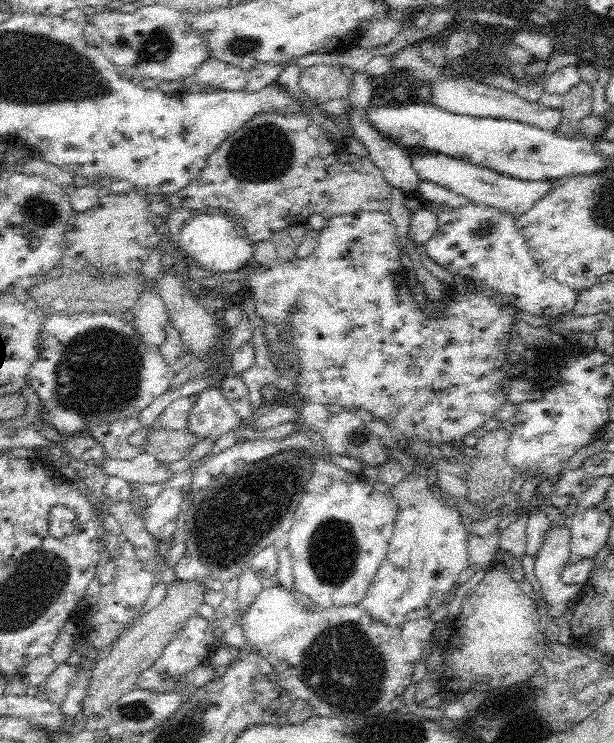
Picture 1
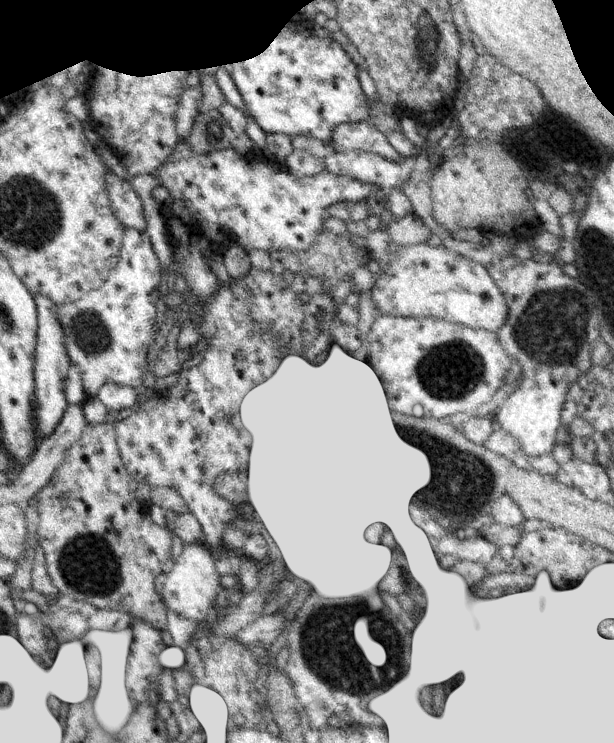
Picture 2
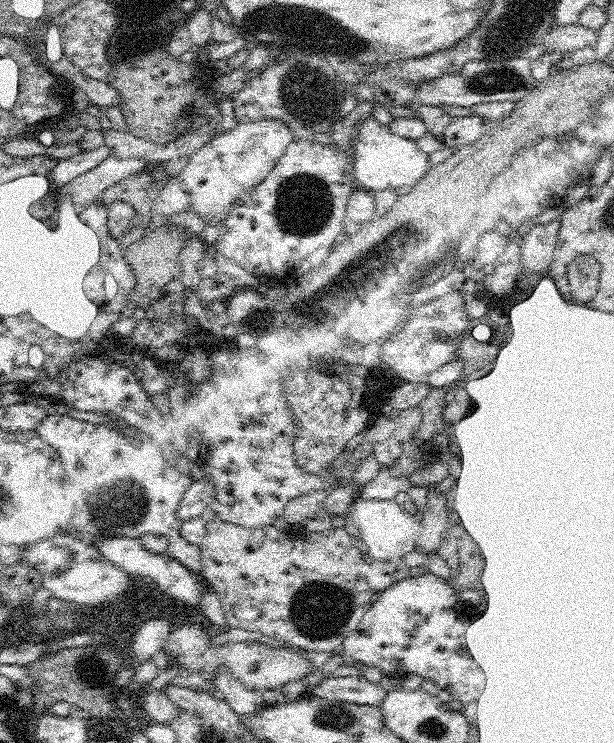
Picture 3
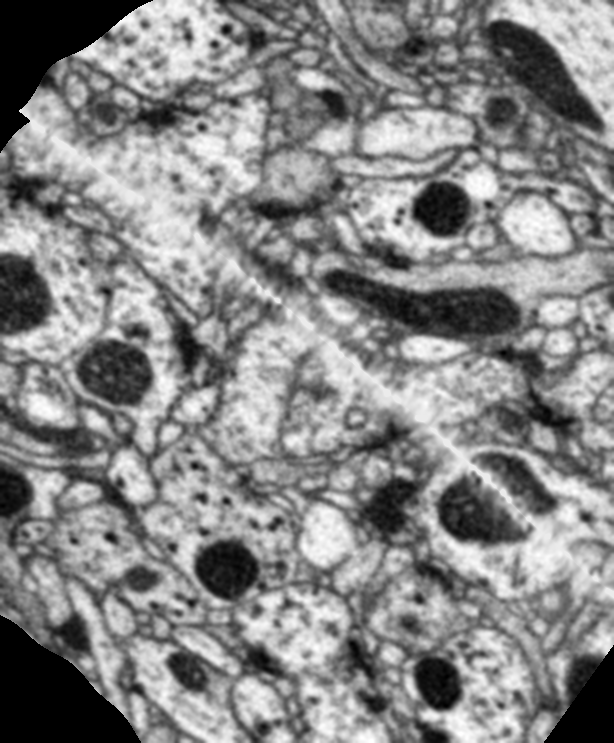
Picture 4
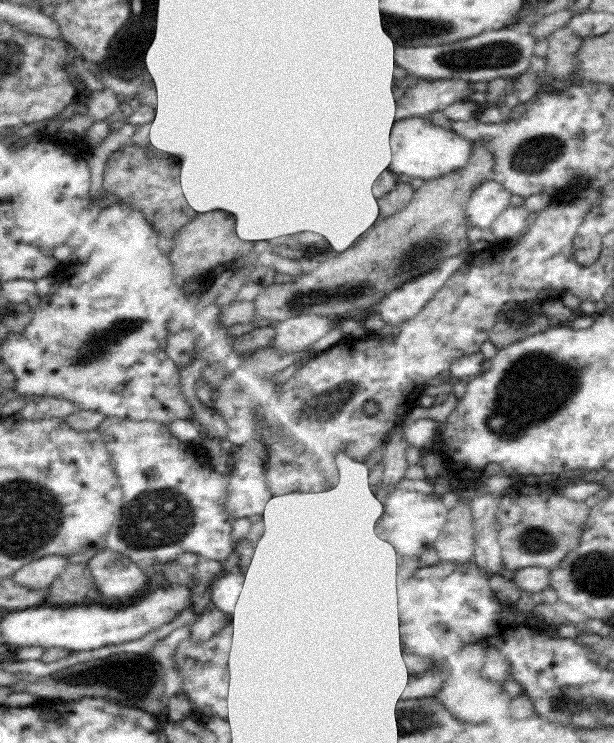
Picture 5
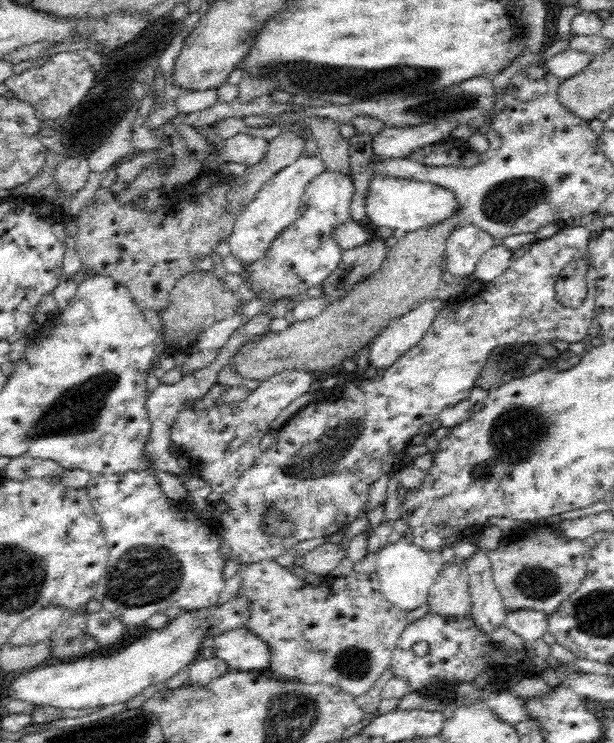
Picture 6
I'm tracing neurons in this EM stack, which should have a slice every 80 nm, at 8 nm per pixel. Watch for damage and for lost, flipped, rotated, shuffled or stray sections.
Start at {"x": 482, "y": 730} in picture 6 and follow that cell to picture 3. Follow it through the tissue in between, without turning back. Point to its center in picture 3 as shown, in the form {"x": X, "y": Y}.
{"x": 422, "y": 722}

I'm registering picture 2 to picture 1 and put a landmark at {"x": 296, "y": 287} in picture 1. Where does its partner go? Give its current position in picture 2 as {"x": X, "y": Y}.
{"x": 207, "y": 491}

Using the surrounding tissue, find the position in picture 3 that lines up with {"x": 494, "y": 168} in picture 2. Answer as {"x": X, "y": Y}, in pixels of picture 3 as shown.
{"x": 142, "y": 76}

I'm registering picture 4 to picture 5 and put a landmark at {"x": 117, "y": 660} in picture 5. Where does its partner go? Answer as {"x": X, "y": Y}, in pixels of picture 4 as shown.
{"x": 1, "y": 465}

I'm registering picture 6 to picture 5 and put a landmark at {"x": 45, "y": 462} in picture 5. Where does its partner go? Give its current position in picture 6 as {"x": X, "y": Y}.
{"x": 29, "y": 524}

